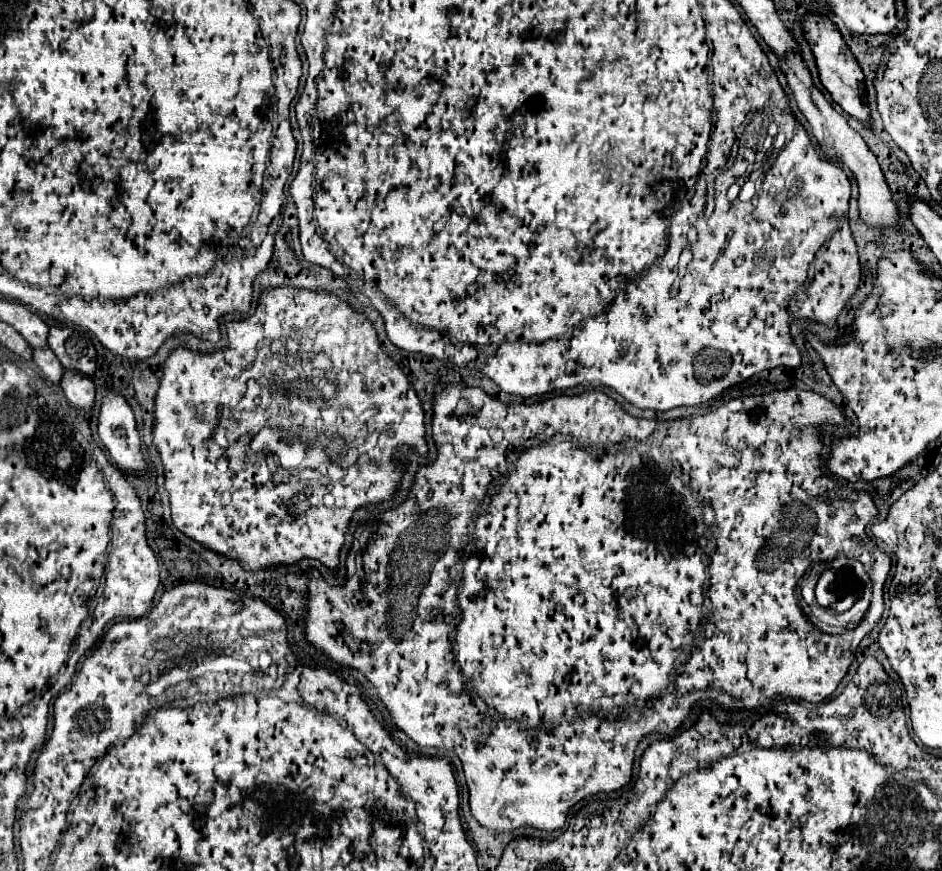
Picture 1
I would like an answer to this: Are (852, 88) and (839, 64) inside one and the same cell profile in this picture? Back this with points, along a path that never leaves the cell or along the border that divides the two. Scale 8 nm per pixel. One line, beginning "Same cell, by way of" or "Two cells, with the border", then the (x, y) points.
Same cell, by way of (847, 76)

